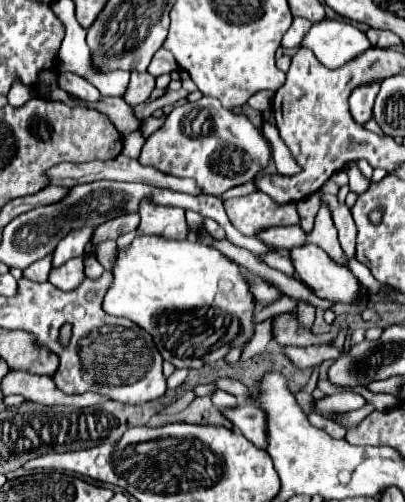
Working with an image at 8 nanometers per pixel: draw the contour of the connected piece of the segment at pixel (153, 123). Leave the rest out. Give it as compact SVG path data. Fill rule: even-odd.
M162 115L162 117L148 117L148 119L144 119L144 125L142 125L142 133L144 133L144 137L148 137L150 133L154 133L154 131L164 123L164 119L166 119L166 115Z

